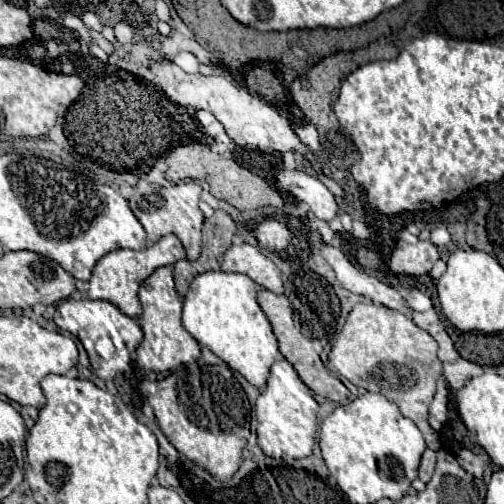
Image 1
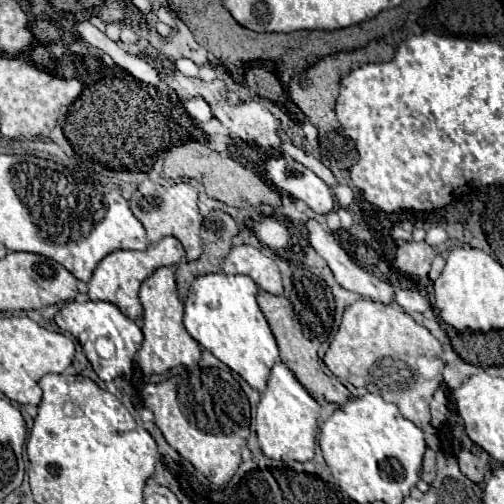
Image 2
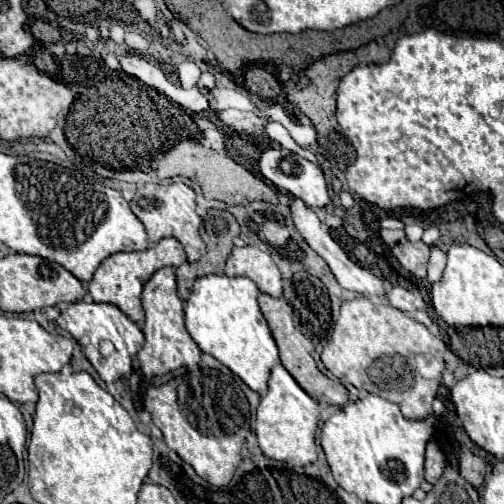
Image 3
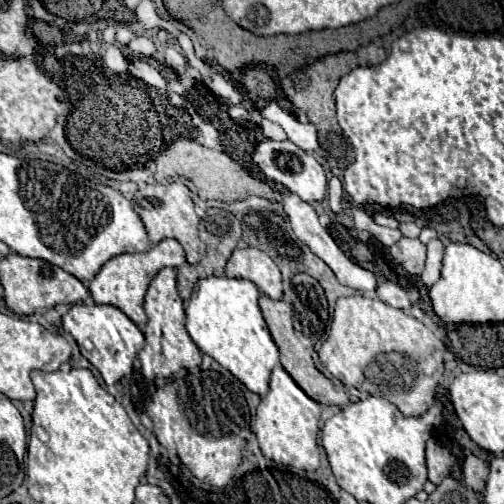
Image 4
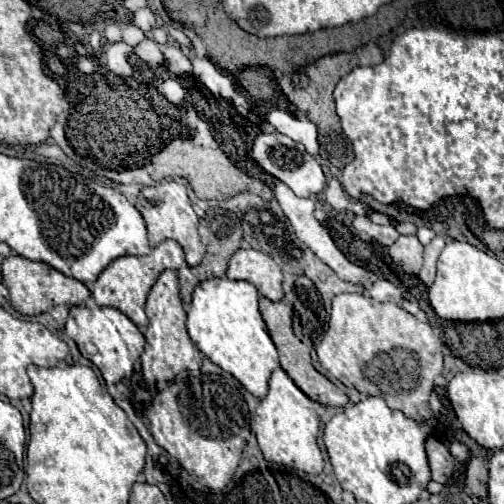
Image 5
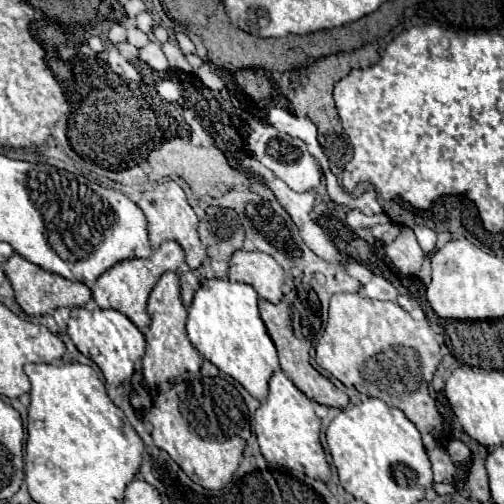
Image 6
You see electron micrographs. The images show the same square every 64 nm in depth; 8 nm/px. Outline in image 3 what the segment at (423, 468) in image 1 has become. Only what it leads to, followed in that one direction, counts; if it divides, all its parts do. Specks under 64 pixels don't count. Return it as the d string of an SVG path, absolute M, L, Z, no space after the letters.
M430 442L426 446L426 480L430 484L436 484L444 472L444 466L446 466L444 454L440 452L440 448L434 442Z

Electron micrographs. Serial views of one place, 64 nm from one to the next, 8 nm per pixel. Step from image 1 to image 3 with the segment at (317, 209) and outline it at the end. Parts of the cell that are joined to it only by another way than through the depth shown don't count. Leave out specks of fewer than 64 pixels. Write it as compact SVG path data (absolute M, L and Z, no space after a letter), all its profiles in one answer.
M278 144L268 146L268 148L262 150L262 154L258 158L258 166L260 166L260 172L264 174L266 180L270 180L274 186L290 192L292 196L304 200L312 208L316 208L316 206L322 208L322 206L328 206L332 202L330 192L328 192L328 182L326 182L322 170L314 162L310 162L310 160L278 146Z

